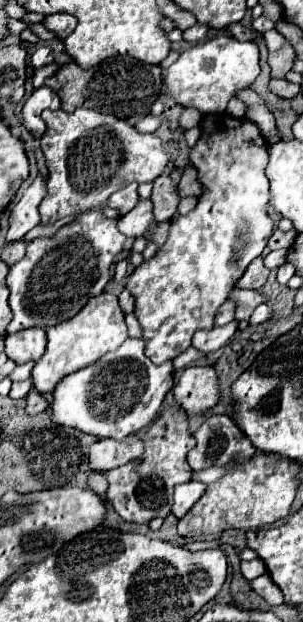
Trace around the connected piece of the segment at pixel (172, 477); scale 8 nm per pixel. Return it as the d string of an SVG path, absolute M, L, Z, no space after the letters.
M178 406L164 408L158 420L148 426L146 434L140 434L138 438L146 442L142 460L132 460L130 464L104 474L110 484L106 498L124 520L146 524L152 518L166 518L170 514L170 504L174 502L174 486L190 482L192 468L186 462L186 454L196 442L188 430L188 414Z

